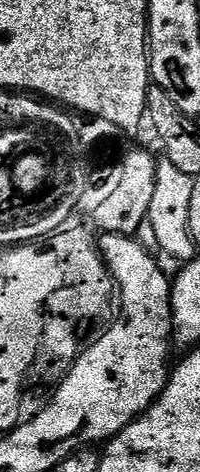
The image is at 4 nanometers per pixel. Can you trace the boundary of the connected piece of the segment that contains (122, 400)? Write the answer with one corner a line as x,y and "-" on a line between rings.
100,233
96,237
96,249
100,252
100,258
103,259
104,265
108,268
109,273
112,274
112,279
115,288
118,290
118,305
120,301
120,318
117,319
116,325
120,329
116,329
113,333
104,333
92,346
85,348
81,352
80,356
76,358
75,362
68,366
66,372
63,374
64,382
60,385
60,390
55,390
54,393
54,405
48,405
50,407
50,413
48,417
42,421
44,429
48,429
50,425
56,425
58,431
52,435
52,439
56,437
65,437
68,441
75,441
84,447
96,447
101,443
107,443
125,429
131,421
136,420
141,413
144,413
153,401
160,396
160,392
168,385
168,379
170,376
169,366
164,366
168,361
168,341
170,345
170,338
172,337
172,286
170,284
170,277
160,270
160,265
155,261
153,254
148,252
139,244
135,236
125,235
123,233

